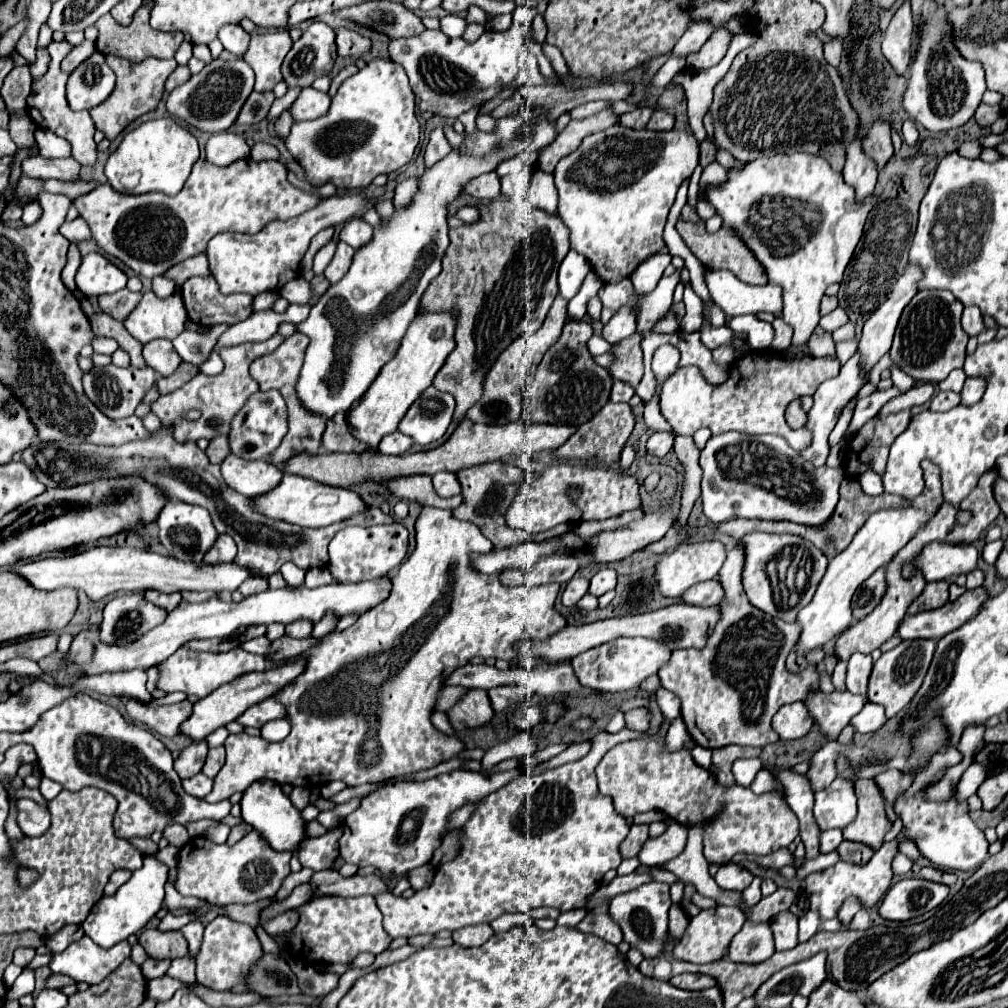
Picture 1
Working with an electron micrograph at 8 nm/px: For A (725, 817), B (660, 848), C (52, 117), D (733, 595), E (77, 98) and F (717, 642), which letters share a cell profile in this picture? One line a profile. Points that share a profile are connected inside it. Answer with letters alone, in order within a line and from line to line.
A
B
C
D F
E

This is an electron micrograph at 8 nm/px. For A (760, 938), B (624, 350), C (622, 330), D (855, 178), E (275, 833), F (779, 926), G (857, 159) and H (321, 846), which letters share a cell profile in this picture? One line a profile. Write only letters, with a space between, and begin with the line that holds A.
A
B
C
D G
E
F
H

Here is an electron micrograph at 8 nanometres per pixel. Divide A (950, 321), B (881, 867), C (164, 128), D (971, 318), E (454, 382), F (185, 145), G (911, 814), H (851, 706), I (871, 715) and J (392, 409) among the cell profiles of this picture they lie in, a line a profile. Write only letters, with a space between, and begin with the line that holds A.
A
B
C F
D
E
G
H
I
J

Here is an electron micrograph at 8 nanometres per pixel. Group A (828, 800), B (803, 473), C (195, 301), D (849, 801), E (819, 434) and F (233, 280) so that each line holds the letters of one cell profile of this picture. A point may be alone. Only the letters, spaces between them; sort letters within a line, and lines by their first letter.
A D
B
C
E
F

